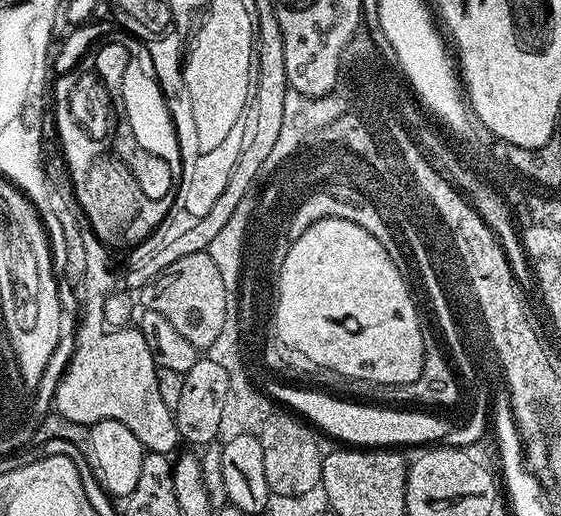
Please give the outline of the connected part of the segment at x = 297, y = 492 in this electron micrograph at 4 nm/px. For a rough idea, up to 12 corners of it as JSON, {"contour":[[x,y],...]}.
{"contour":[[271,413],[258,434],[271,495],[319,489],[324,450],[301,417]]}

